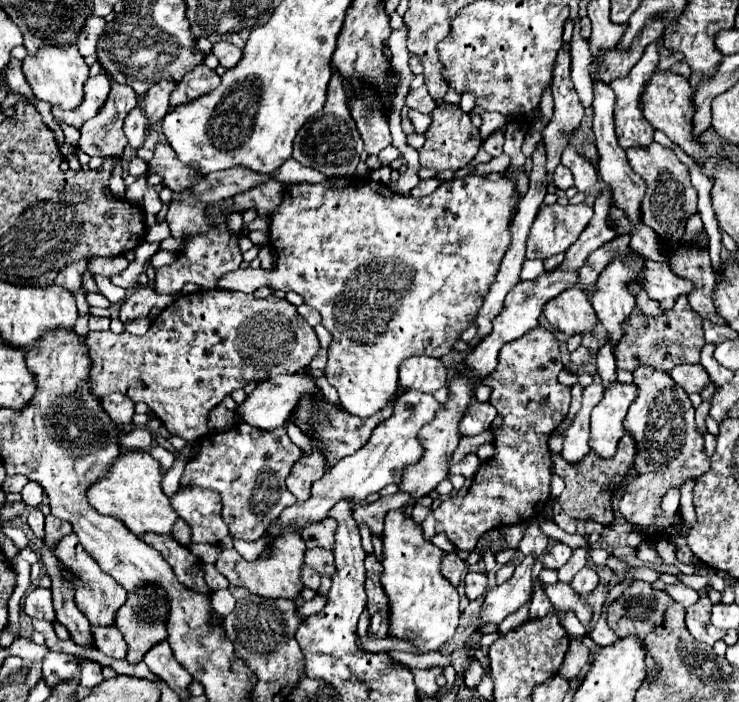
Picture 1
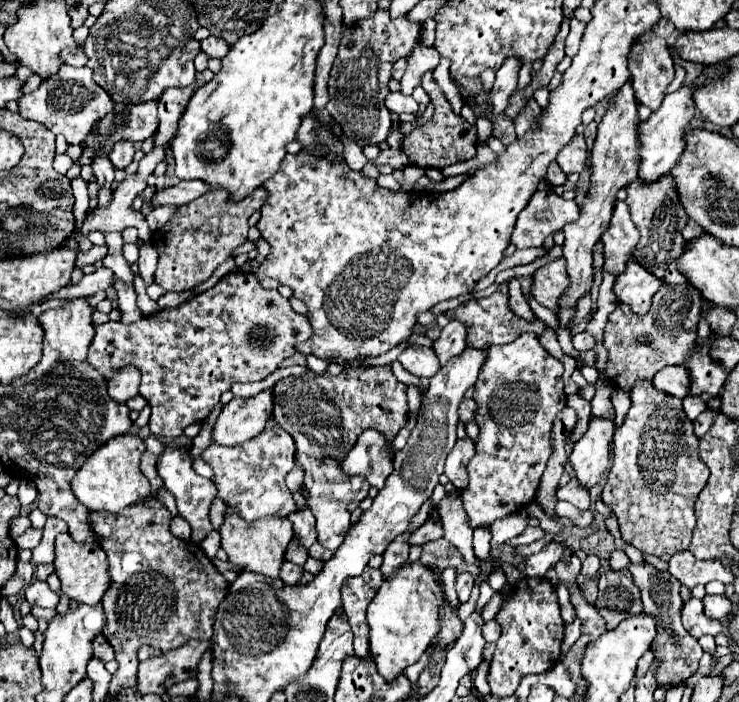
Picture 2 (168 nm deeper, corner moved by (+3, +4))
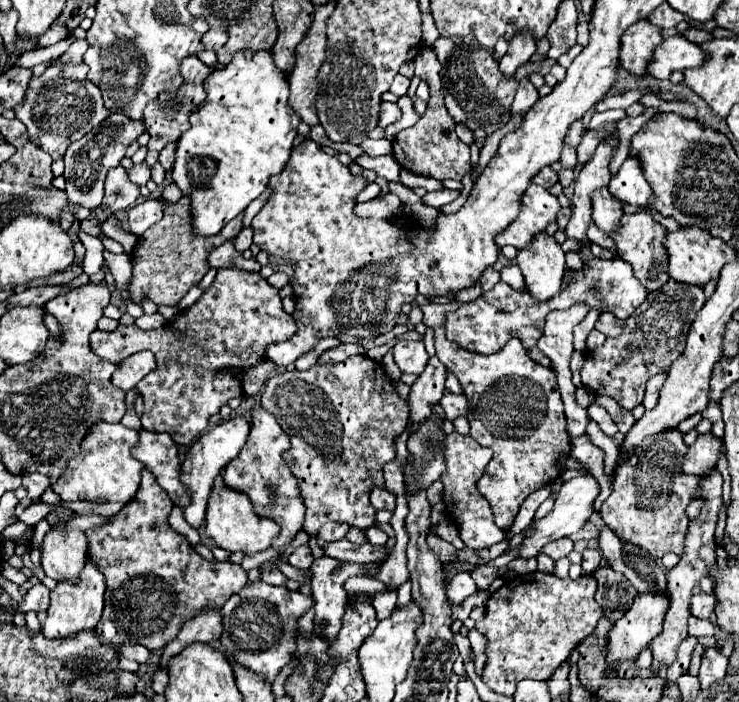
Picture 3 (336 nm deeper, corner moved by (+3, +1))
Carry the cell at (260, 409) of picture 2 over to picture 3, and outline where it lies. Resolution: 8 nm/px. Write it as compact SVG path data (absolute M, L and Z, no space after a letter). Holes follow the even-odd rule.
M235 417L235 419L229 419L225 423L219 423L217 427L209 429L205 435L201 435L187 451L185 455L185 461L181 463L181 483L187 487L189 491L189 497L191 497L191 503L189 507L183 507L183 517L185 521L193 527L193 529L199 529L203 523L205 523L205 509L207 509L207 497L209 497L209 491L213 487L213 481L215 477L219 475L219 471L239 455L239 451L243 449L245 445L245 439L249 435L249 421L243 419L243 417Z

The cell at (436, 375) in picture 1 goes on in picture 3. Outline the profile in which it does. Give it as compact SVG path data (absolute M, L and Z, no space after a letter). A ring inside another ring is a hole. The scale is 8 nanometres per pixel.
M399 341L393 347L393 355L401 373L419 375L425 369L425 363L429 361L423 341Z

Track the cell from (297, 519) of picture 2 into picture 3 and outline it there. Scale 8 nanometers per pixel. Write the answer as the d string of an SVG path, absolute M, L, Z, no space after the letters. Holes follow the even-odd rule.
M301 545L301 547L297 547L297 549L289 555L287 561L289 561L293 567L297 567L297 569L309 569L309 565L313 563L309 545Z

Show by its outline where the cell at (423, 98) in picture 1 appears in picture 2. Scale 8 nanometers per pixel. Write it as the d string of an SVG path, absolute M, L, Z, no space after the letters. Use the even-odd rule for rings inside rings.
M389 92L387 98L385 98L385 106L391 110L391 112L417 112L419 110L419 104L413 100L413 96L405 96L401 92Z

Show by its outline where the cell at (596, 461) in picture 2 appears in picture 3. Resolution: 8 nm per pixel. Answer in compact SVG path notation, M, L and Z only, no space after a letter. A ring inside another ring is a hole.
M579 463L577 469L583 475L575 477L575 479L571 479L567 483L563 483L563 487L561 487L561 491L559 491L559 495L555 499L553 509L543 519L533 519L531 529L525 533L525 537L523 537L521 545L519 545L519 557L523 557L523 559L537 557L537 553L541 551L543 545L547 545L551 541L557 541L561 537L569 537L569 535L577 533L583 527L583 523L593 515L593 501L599 495L599 483L597 483L597 479L591 473L587 473L583 469L581 463Z

